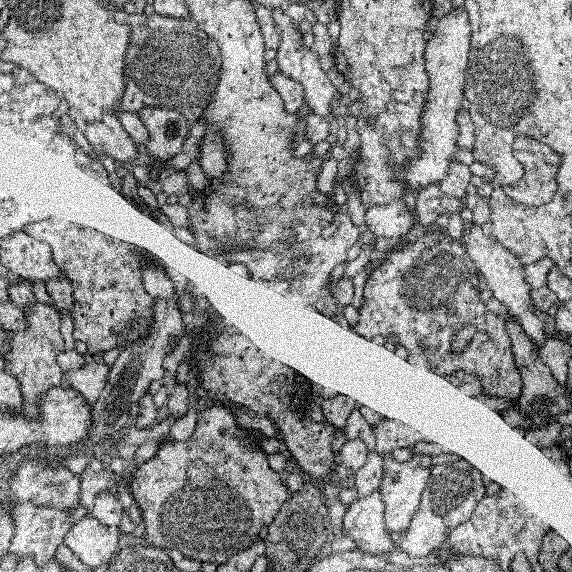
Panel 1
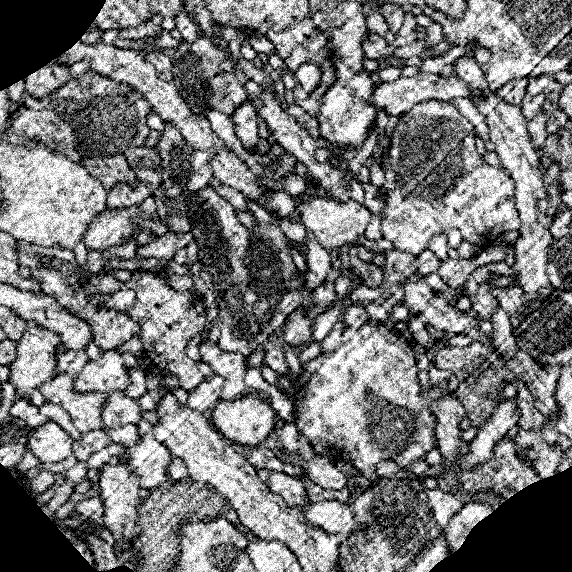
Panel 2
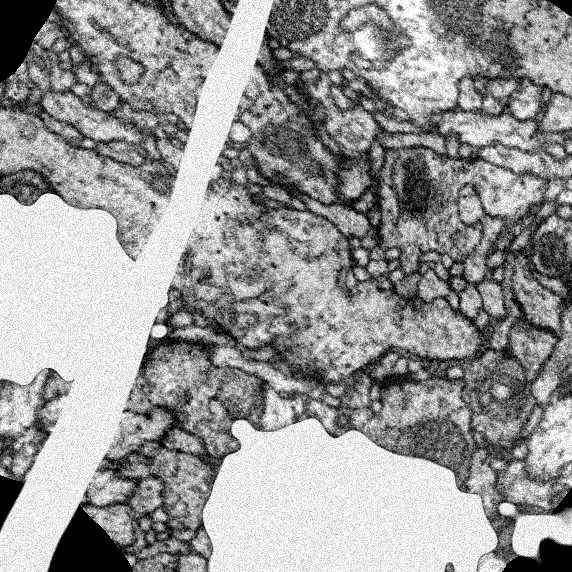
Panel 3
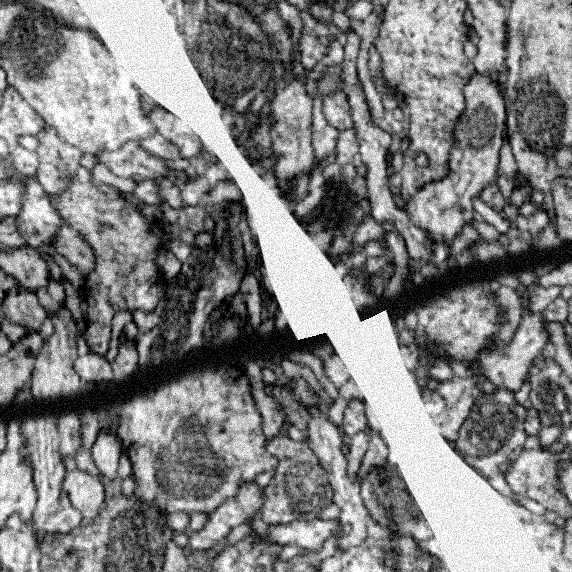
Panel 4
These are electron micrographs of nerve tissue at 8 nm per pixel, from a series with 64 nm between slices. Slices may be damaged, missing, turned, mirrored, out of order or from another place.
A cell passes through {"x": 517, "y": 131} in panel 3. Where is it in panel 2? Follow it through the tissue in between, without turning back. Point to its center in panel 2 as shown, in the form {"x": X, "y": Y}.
{"x": 397, "y": 98}

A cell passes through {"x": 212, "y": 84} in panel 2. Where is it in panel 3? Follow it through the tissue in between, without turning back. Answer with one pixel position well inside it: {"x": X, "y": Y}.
{"x": 120, "y": 151}

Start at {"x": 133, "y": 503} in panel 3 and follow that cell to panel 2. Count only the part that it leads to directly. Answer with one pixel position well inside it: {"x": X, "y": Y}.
{"x": 120, "y": 410}

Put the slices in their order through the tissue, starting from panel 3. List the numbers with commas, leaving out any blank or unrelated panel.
3, 1, 4, 2

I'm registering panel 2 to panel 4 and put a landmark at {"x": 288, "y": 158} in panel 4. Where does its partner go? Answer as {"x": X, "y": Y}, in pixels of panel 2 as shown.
{"x": 208, "y": 156}

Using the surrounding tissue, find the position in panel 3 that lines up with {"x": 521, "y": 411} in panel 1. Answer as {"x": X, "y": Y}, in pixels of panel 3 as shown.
{"x": 553, "y": 196}

